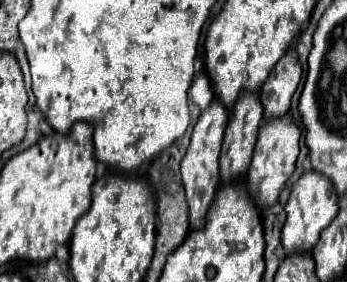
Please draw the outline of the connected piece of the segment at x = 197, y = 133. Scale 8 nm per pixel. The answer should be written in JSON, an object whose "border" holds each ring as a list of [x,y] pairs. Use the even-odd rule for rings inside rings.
{"border":[[[212,100],[206,110],[202,110],[198,124],[194,126],[190,146],[186,150],[186,156],[182,160],[182,182],[186,188],[186,200],[188,200],[188,212],[190,212],[190,228],[198,230],[204,226],[206,212],[210,204],[214,202],[216,188],[220,184],[220,174],[218,174],[218,156],[220,156],[220,144],[222,144],[222,134],[228,124],[228,110],[218,102]]]}

